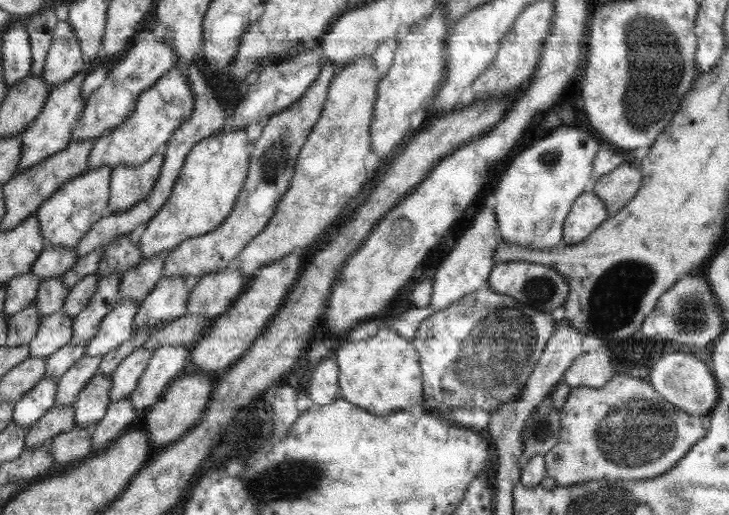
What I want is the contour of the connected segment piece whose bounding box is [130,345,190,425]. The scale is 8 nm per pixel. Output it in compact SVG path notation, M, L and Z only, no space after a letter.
M164 345L154 351L144 374L138 380L138 386L130 394L136 409L132 425L140 423L168 385L184 373L188 358L190 347L186 345Z

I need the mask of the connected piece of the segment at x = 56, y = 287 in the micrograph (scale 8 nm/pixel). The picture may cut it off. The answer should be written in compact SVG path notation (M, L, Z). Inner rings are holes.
M62 275L44 279L38 289L34 304L38 307L38 311L40 311L40 318L60 311L71 290L71 288L64 283L64 277L62 277Z

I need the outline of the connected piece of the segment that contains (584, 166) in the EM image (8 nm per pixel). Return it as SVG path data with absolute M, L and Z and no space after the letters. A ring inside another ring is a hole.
M555 124L546 138L543 137L518 154L508 165L508 170L502 174L490 200L497 228L500 230L499 238L530 249L550 249L562 245L566 218L572 210L574 200L590 190L593 161L600 148L593 133L586 134L570 126Z

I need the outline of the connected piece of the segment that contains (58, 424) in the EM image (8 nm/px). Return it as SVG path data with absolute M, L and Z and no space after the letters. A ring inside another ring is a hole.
M72 403L68 405L54 405L40 417L40 419L36 420L35 423L30 425L30 428L27 430L27 434L25 436L26 446L24 446L24 451L26 449L34 449L38 448L38 446L44 444L48 445L54 436L60 434L62 432L68 432L68 430L72 429L74 426L74 405Z

